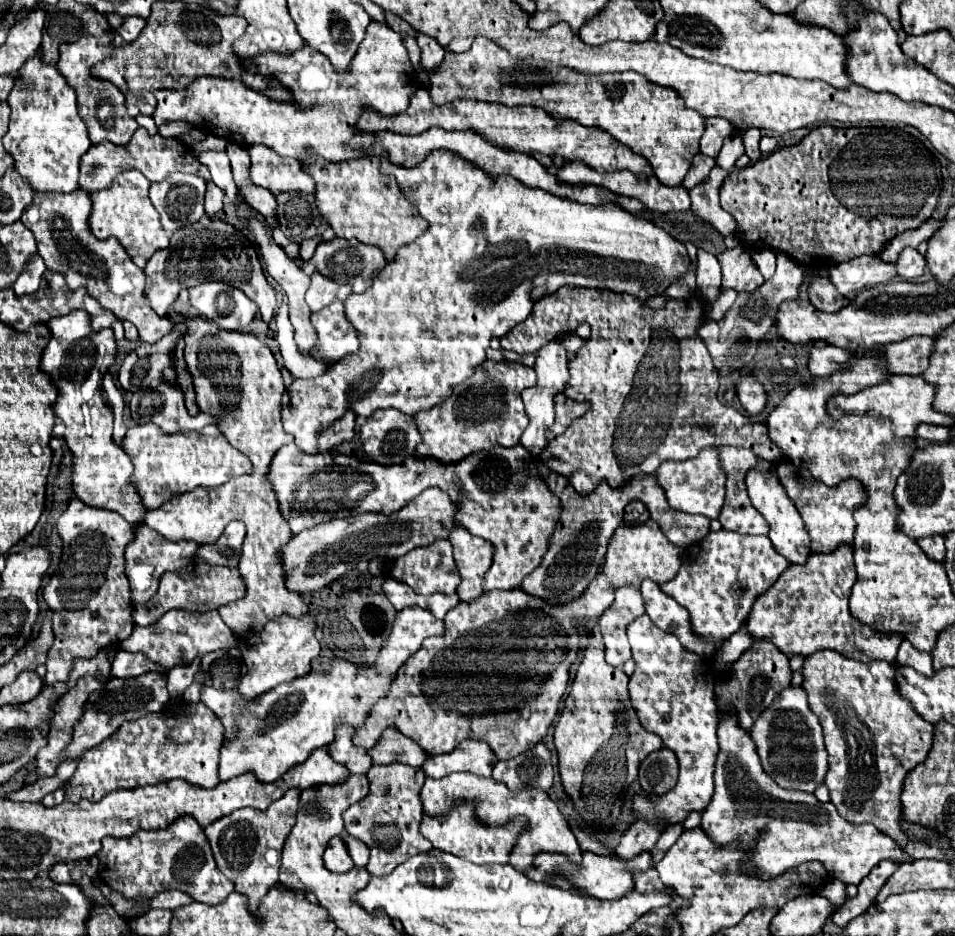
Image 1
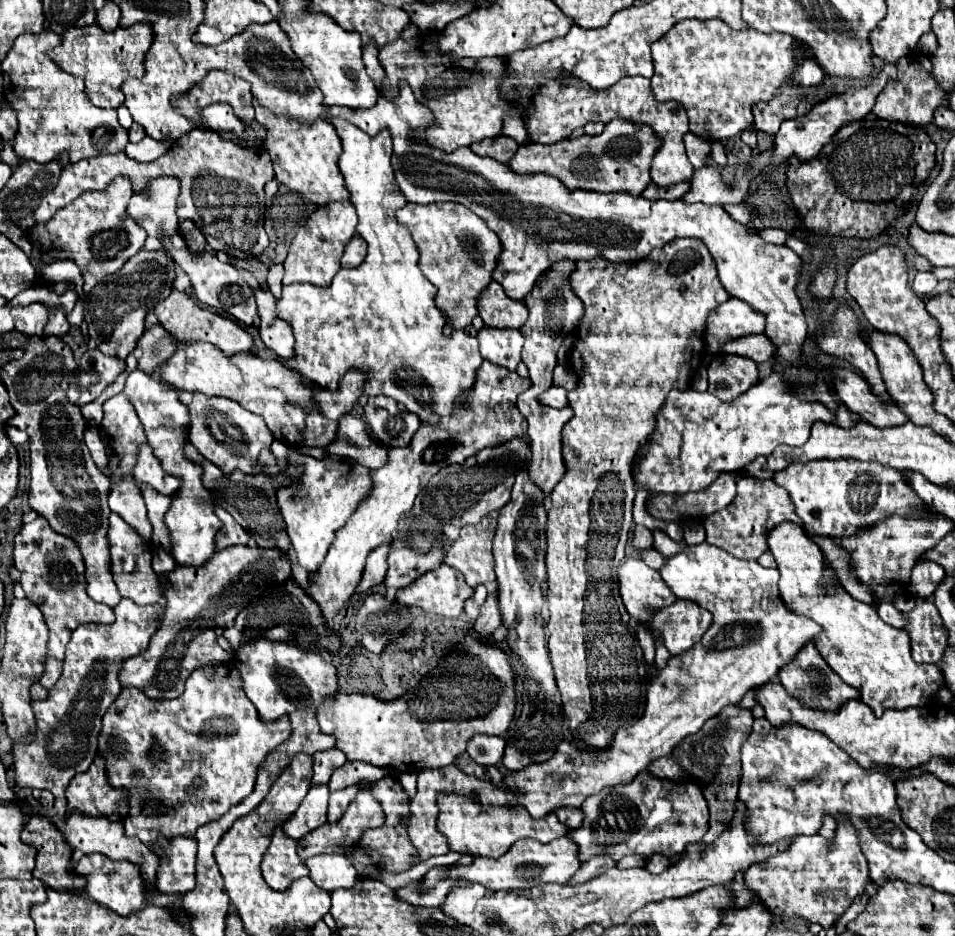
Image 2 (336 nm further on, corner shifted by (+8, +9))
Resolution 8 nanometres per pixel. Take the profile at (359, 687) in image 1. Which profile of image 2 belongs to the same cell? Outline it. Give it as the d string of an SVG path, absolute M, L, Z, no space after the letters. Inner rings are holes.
M217 664L193 670L187 678L185 692L177 700L151 702L141 690L121 690L119 698L111 704L103 716L103 728L99 734L99 754L107 758L107 770L111 770L111 786L123 786L129 792L129 814L123 820L125 834L137 836L153 850L157 834L163 836L193 836L195 830L211 820L223 816L233 804L241 802L253 792L257 768L265 760L267 752L275 750L291 736L291 722L285 716L265 722L243 692L243 680L235 666ZM159 738L167 746L167 758L159 766L147 762L147 746Z

